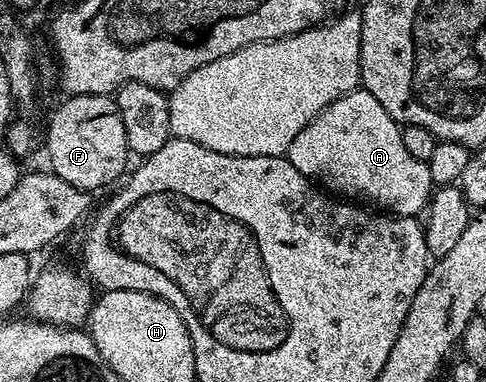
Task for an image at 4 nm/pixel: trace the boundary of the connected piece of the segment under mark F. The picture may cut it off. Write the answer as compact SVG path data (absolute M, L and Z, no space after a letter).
M72 95L64 100L47 123L50 170L61 177L61 181L67 181L77 189L98 192L98 187L113 182L119 174L122 176L128 170L125 127L121 125L114 102L106 95Z

